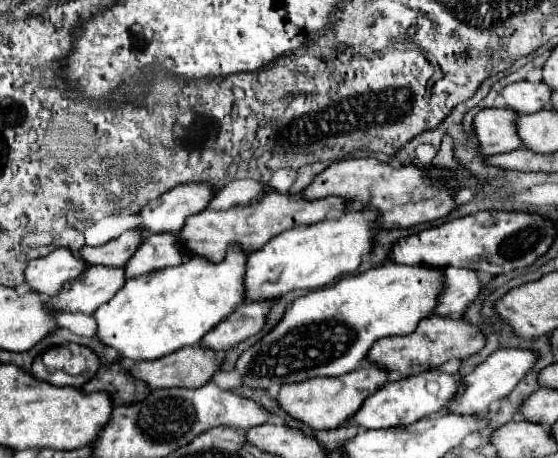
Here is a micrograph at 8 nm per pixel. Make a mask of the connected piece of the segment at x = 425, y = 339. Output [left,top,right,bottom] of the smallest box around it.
[366,315,486,377]

